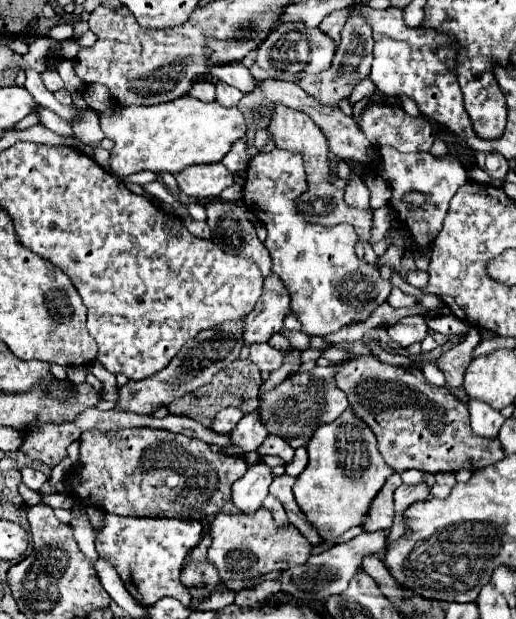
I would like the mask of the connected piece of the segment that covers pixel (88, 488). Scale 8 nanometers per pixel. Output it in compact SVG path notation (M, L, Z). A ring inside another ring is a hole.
M88 429L80 437L80 467L70 471L72 499L84 505L100 505L106 513L122 517L176 517L202 521L218 515L230 499L232 483L246 473L248 465L242 457L226 457L214 453L204 441L186 435L174 435L160 429L118 429L98 431Z

